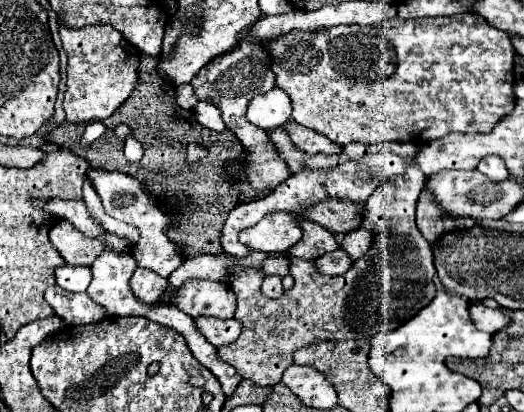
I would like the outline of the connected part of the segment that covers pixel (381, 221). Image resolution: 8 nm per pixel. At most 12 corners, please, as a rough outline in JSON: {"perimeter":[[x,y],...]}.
{"perimeter":[[410,166],[366,202],[376,242],[346,274],[292,258],[294,288],[232,286],[220,358],[274,386],[296,350],[370,340],[436,296]]}

